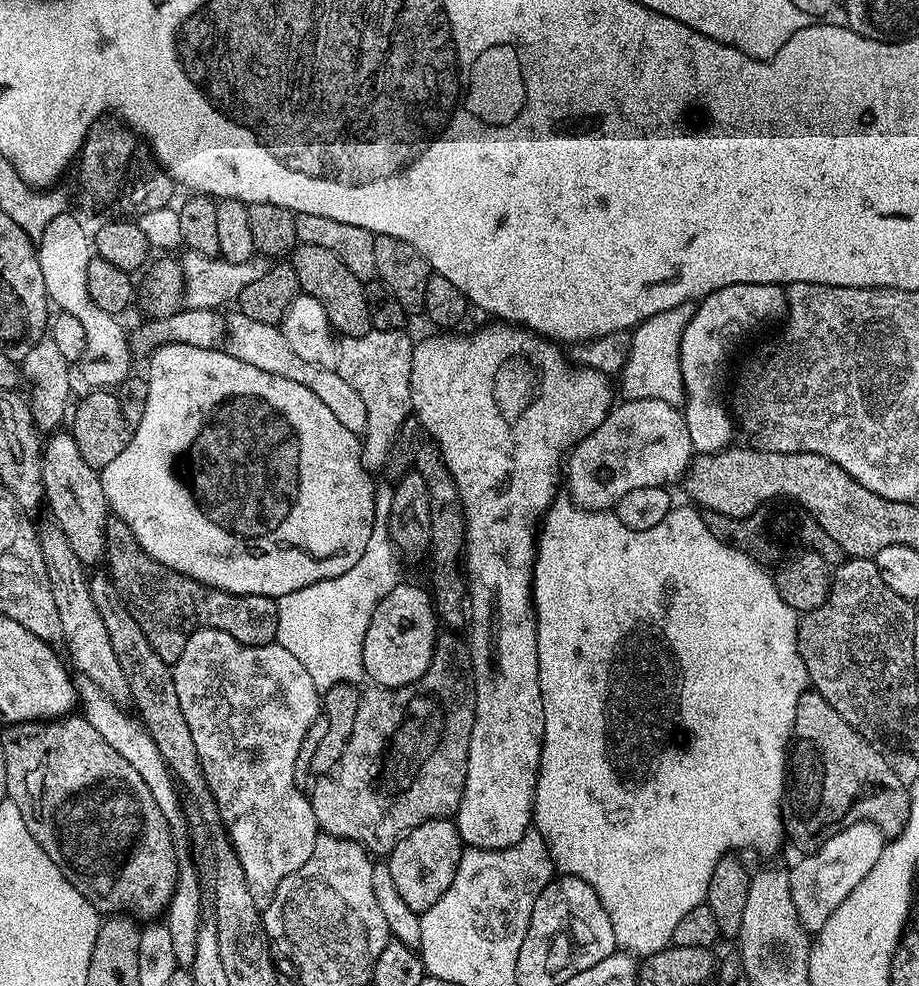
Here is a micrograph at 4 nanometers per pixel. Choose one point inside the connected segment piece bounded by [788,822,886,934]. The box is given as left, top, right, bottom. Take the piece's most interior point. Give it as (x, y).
(819, 883)

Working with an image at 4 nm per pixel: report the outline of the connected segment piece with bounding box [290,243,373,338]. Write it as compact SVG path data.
M297 243L290 263L294 274L298 274L301 293L318 298L318 302L322 302L322 310L326 310L326 318L332 324L333 333L341 337L362 338L362 334L373 331L368 299L364 293L365 285L358 278L354 278L350 270L346 270L342 258L336 257L322 246Z

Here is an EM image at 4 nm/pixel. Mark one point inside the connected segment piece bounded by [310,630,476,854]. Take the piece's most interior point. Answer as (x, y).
(405, 764)

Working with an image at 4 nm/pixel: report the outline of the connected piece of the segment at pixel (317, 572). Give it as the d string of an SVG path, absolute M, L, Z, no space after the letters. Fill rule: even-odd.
M166 343L159 345L151 353L151 358L146 371L146 422L131 429L126 450L122 450L122 454L118 454L118 458L100 472L109 509L115 519L130 526L142 550L158 562L164 564L168 561L168 544L172 544L172 536L168 536L168 512L172 512L172 504L168 504L168 500L172 500L172 488L168 488L168 440L184 440L184 536L176 536L176 544L184 544L183 576L194 578L210 588L233 592L236 596L279 598L319 580L346 574L346 570L350 570L350 566L354 566L354 562L358 562L366 551L366 542L370 542L370 530L376 517L376 484L372 480L373 473L362 462L361 437L346 430L346 426L334 418L334 413L311 390L306 390L306 386L298 386L298 382L290 382L290 378L278 378L278 374L266 374L266 370L258 370L258 366L250 366L234 358L227 350Z

